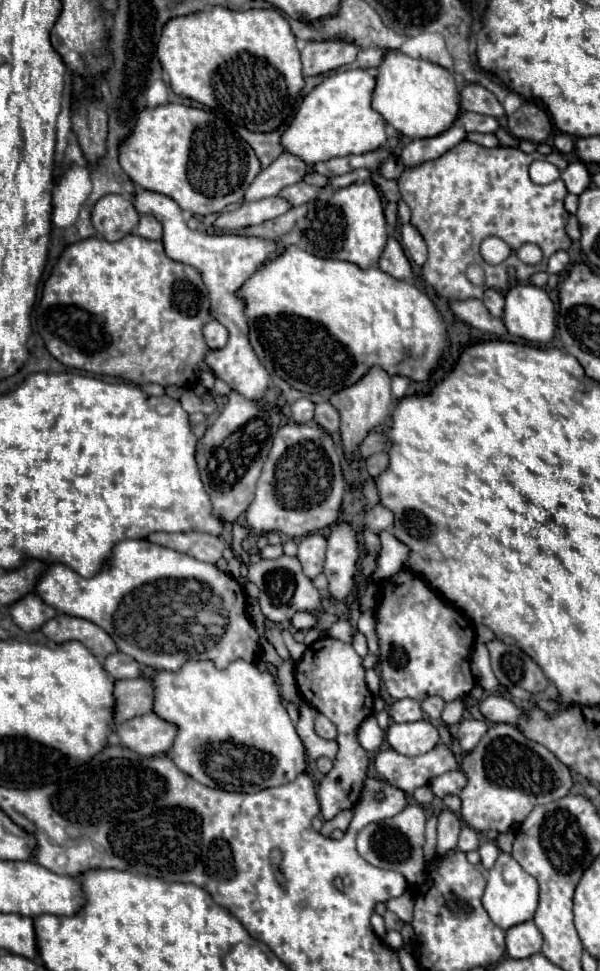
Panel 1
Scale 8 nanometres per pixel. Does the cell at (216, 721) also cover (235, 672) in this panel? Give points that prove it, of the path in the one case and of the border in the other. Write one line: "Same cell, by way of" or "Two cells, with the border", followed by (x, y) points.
Same cell, by way of (219, 712)

